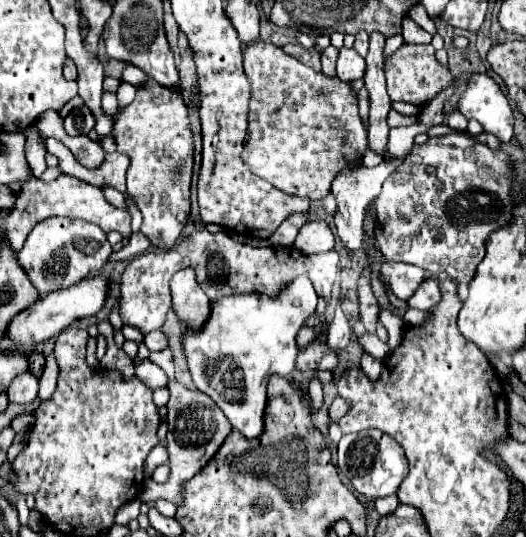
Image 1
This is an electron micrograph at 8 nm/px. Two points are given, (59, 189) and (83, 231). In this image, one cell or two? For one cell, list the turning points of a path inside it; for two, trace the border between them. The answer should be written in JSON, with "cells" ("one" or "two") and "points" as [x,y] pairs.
{"cells":"two","points":[[26,241],[28,234],[34,229],[34,226],[52,216],[87,220],[92,224],[96,224],[96,226],[99,226],[107,233]]}

